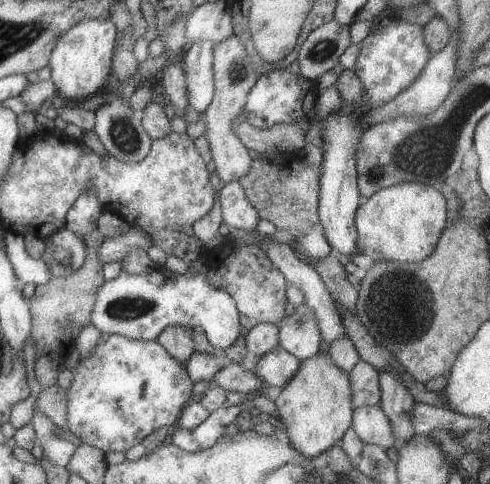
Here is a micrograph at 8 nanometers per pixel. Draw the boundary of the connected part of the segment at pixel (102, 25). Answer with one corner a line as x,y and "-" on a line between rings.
82,19
57,39
48,65
56,95
65,101
82,102
102,91
101,87
111,73
115,34
115,25
109,19

